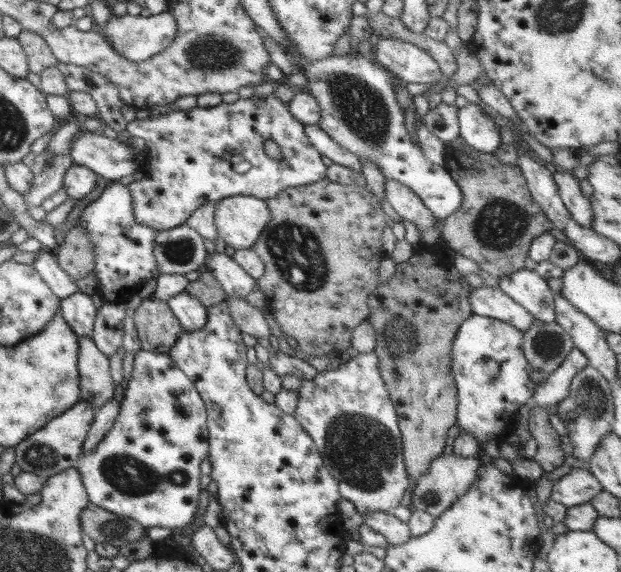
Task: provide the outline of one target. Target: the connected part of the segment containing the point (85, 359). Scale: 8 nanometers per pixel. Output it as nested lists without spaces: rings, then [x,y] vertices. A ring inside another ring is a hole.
[[[78,336],[79,398],[94,407],[112,400],[114,383],[108,356],[95,345],[90,336]]]

